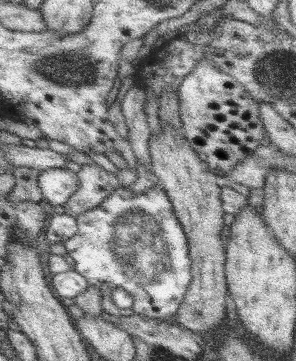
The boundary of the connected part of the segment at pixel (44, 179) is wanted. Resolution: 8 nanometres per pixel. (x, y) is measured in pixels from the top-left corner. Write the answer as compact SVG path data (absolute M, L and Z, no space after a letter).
M51 168L51 170L40 172L38 185L43 200L46 200L53 207L64 207L67 200L78 189L79 182L75 172L66 168Z

